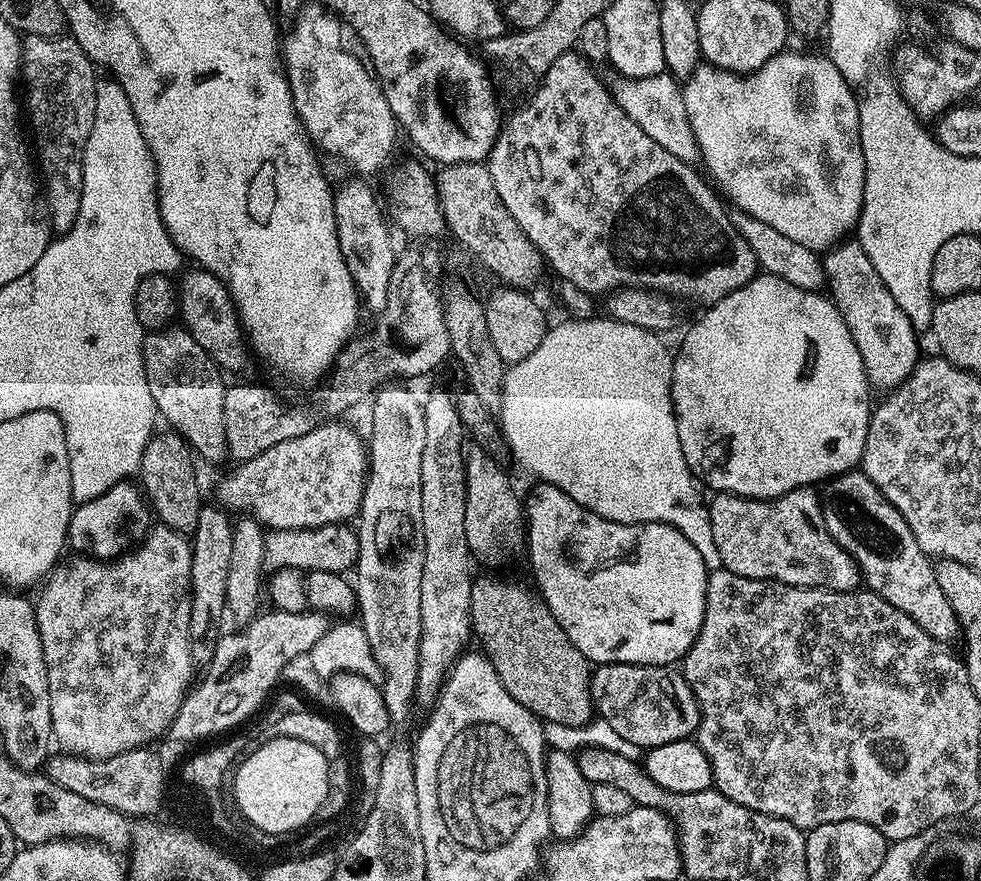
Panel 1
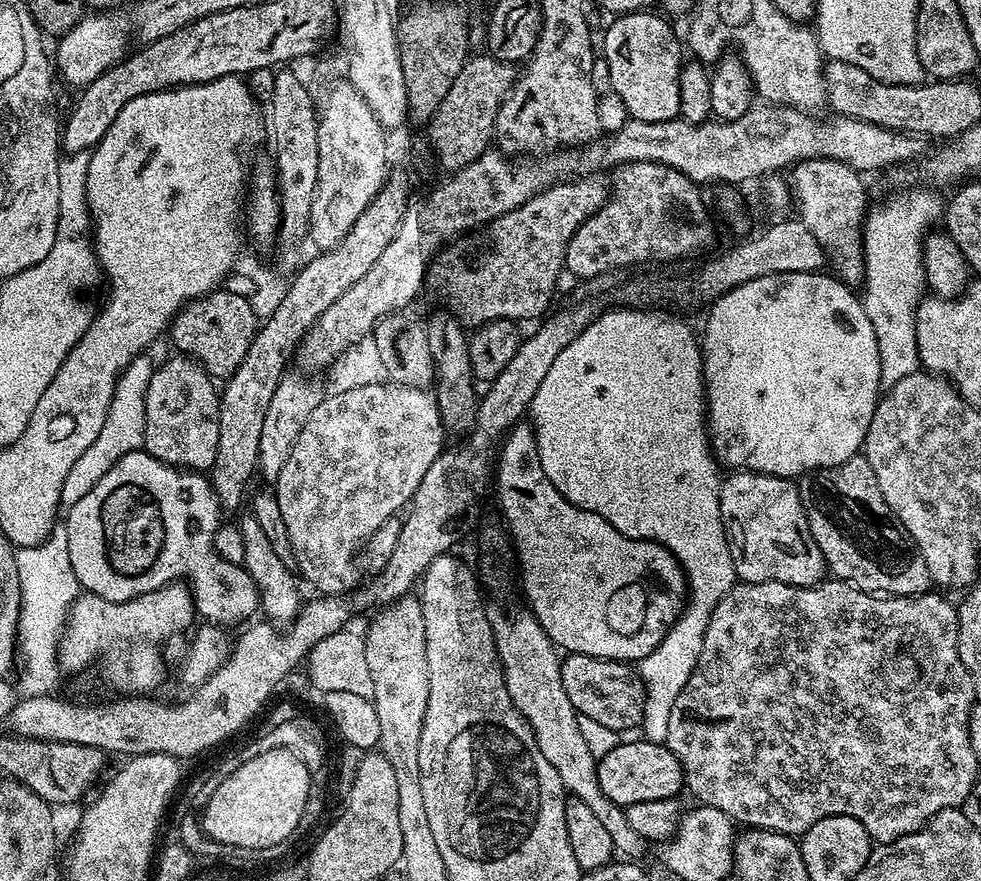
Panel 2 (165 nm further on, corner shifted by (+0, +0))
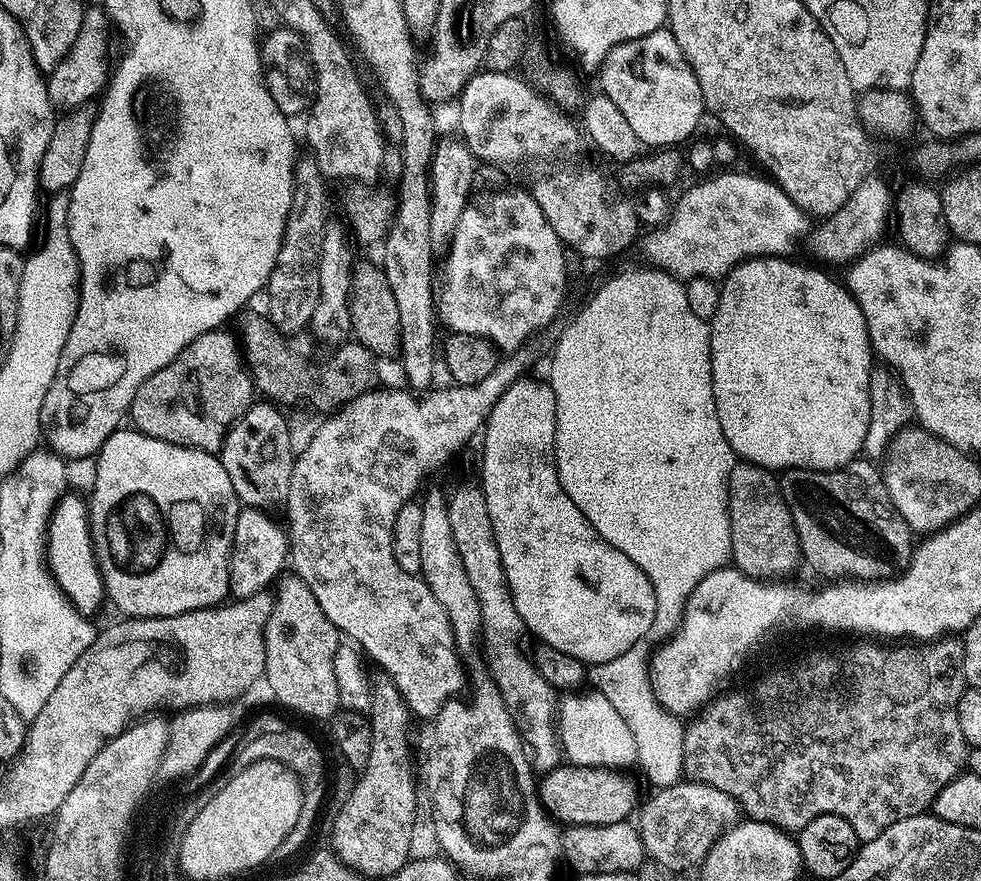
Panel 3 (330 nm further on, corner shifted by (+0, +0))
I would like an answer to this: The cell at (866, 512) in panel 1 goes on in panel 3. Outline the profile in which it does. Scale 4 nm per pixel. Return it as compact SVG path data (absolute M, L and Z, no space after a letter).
M857 458L844 468L832 472L815 472L805 468L785 468L779 473L780 494L794 518L800 539L803 563L816 572L837 572L840 578L874 581L895 577L908 567L914 547L912 527L898 514L888 498L881 469L876 469L871 459Z

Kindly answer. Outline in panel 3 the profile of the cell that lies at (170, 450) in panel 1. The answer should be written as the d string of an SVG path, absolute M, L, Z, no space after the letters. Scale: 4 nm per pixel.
M217 330L194 338L174 362L150 374L138 386L130 409L130 424L150 438L216 454L233 422L242 418L253 402L254 379L241 341L237 337L235 340L228 330Z

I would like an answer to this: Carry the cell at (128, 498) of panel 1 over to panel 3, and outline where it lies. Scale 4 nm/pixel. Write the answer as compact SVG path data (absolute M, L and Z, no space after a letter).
M131 426L116 429L100 451L94 457L94 486L90 489L90 516L94 521L94 543L96 555L100 562L100 571L104 573L104 587L107 599L112 600L114 607L128 618L138 616L173 616L183 612L193 612L199 608L215 608L229 595L228 579L230 570L228 563L232 560L232 543L234 530L238 522L238 514L242 507L240 499L234 494L234 486L230 482L230 474L222 466L219 455L203 452L197 448L183 448L170 442L162 442L158 438L150 438L137 432Z

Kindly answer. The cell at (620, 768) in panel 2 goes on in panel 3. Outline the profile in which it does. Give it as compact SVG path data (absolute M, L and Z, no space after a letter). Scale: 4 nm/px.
M567 762L543 773L538 780L540 807L564 826L610 826L631 817L632 792L624 785L619 771L608 768L583 768Z

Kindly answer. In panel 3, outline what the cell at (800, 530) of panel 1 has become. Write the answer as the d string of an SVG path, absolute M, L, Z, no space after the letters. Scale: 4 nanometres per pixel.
M747 462L736 463L728 483L728 513L731 563L740 571L757 578L782 578L796 563L801 563L794 518L780 494L779 479L769 469Z

